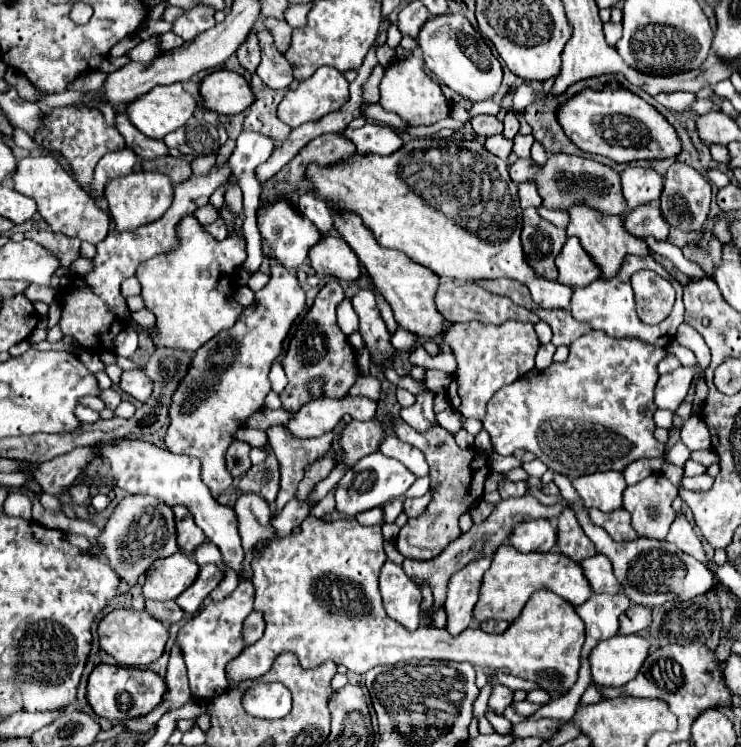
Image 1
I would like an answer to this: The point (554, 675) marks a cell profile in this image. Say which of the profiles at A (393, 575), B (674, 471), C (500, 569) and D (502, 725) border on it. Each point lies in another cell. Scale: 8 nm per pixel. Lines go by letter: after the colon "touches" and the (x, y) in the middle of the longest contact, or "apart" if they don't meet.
A: touches (383, 605)
B: apart
C: touches (548, 589)
D: apart

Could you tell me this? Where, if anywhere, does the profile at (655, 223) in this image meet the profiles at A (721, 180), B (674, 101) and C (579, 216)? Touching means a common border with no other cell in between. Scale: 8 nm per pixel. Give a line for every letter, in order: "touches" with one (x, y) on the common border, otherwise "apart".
A: apart
B: apart
C: touches (631, 233)

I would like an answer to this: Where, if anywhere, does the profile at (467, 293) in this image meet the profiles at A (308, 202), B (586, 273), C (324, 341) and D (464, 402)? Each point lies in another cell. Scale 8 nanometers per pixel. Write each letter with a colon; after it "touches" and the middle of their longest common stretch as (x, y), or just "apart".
A: apart
B: apart
C: apart
D: touches (493, 323)

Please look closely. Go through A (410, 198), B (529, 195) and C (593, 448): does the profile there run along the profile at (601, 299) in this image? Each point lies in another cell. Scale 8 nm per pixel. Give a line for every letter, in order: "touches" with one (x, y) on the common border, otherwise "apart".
A: touches (570, 299)
B: apart
C: touches (632, 337)

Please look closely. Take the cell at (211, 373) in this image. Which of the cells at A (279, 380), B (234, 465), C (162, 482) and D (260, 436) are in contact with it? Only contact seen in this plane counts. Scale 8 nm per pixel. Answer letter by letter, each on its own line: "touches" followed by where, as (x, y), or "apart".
A: touches (268, 374)
B: touches (226, 462)
C: touches (200, 469)
D: touches (236, 431)

